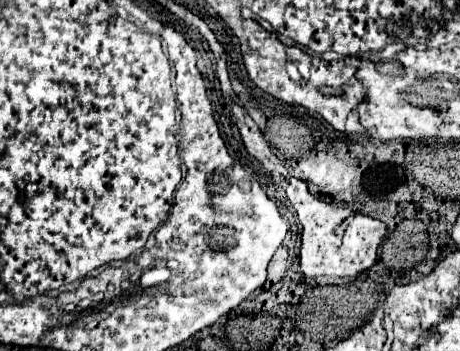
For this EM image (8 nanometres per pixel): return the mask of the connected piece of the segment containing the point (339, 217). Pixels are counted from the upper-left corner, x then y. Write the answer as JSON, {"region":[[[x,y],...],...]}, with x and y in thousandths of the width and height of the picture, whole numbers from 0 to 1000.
{"region":[[[633,510],[624,527],[624,567],[633,573],[650,635],[659,641],[654,670],[652,766],[663,789],[772,789],[785,772],[798,772],[815,749],[815,721],[824,692],[837,675],[837,635],[824,624],[807,624],[798,613],[772,607],[750,590],[733,590],[720,578],[702,578],[685,567],[667,521],[654,510]]]}

